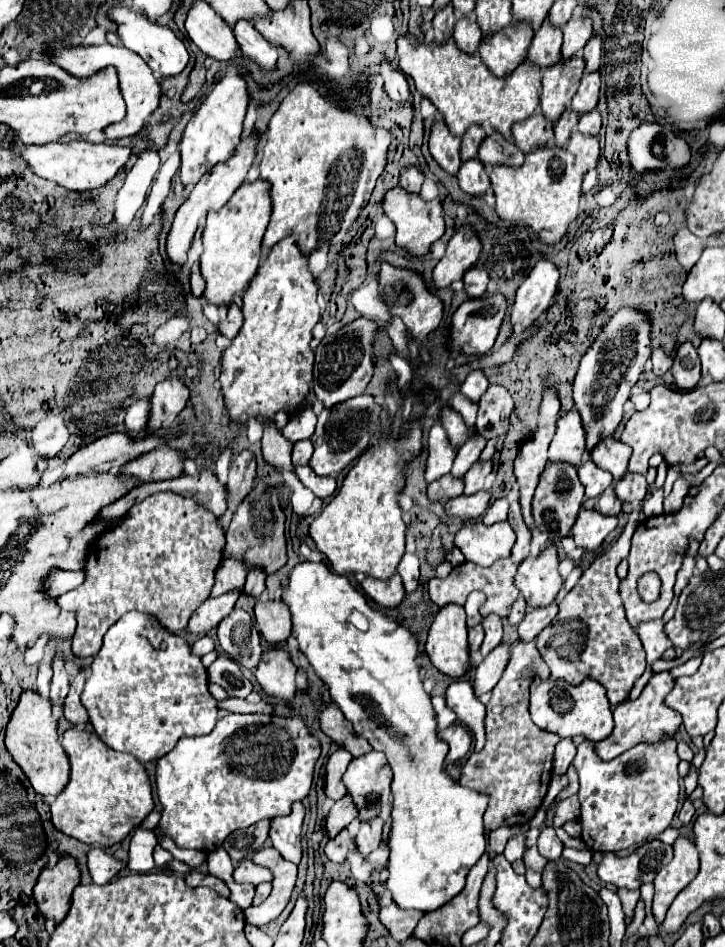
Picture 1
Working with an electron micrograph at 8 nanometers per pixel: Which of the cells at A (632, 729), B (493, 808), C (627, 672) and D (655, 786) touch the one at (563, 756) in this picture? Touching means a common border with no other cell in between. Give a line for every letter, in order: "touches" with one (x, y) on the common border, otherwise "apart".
A: apart
B: touches (552, 758)
C: apart
D: touches (575, 755)

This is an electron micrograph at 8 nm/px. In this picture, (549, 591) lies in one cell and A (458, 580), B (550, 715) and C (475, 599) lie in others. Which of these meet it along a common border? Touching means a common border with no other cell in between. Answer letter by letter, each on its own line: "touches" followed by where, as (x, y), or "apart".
A: touches (513, 581)
B: apart
C: apart

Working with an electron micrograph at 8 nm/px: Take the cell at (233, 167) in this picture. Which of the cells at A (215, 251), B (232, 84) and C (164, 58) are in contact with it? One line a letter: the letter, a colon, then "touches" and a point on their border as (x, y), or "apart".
A: touches (225, 203)
B: touches (215, 165)
C: apart

